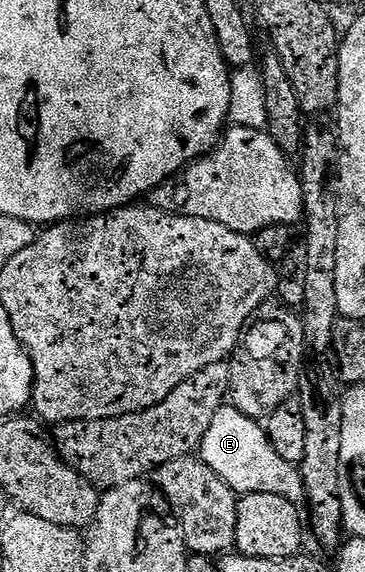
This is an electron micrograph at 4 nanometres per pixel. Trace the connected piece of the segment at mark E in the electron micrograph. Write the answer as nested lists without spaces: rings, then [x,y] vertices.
[[[222,405],[211,417],[211,425],[203,437],[199,457],[238,496],[251,493],[275,493],[292,503],[305,499],[305,481],[294,464],[283,461],[275,449],[271,449],[269,435],[258,420],[239,413],[231,405]]]

